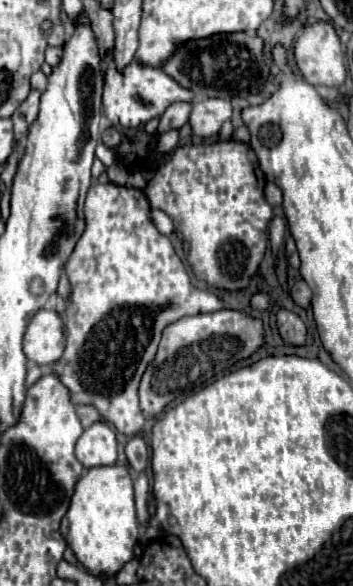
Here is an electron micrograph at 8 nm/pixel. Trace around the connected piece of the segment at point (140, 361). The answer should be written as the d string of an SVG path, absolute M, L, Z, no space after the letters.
M92 183L84 203L84 215L86 231L76 243L70 263L66 263L66 275L72 285L72 297L66 303L66 351L54 365L54 371L70 389L74 403L94 405L120 433L132 437L144 425L144 415L138 407L138 385L146 367L156 357L164 329L182 317L218 311L224 307L224 299L190 283L190 275L174 253L172 241L152 225L144 191L114 183Z

